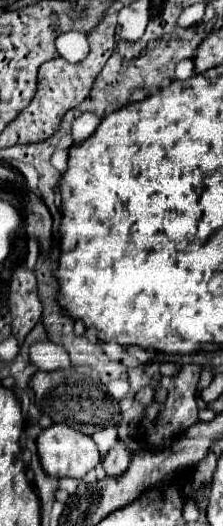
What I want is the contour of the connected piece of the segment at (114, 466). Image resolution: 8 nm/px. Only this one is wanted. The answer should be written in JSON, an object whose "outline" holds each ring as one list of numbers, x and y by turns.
{"outline":[[117,439,117,443,109,449,109,453,103,457,103,469,109,477,117,477,119,473,123,473,127,469,131,461,131,453,125,447,125,441]]}

